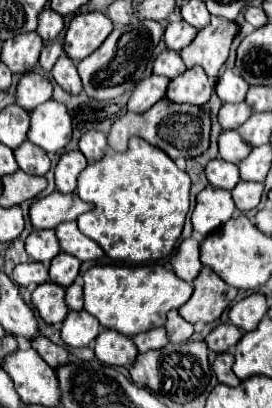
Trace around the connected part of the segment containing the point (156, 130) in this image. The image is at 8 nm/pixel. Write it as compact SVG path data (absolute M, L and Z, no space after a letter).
M163 98L157 104L153 104L147 112L141 114L127 112L119 120L115 120L107 134L107 142L115 152L125 152L129 138L139 136L149 144L157 146L159 150L167 152L169 158L177 160L177 158L201 156L209 148L209 132L211 132L211 118L207 112L203 112L201 106L173 104L167 98Z

